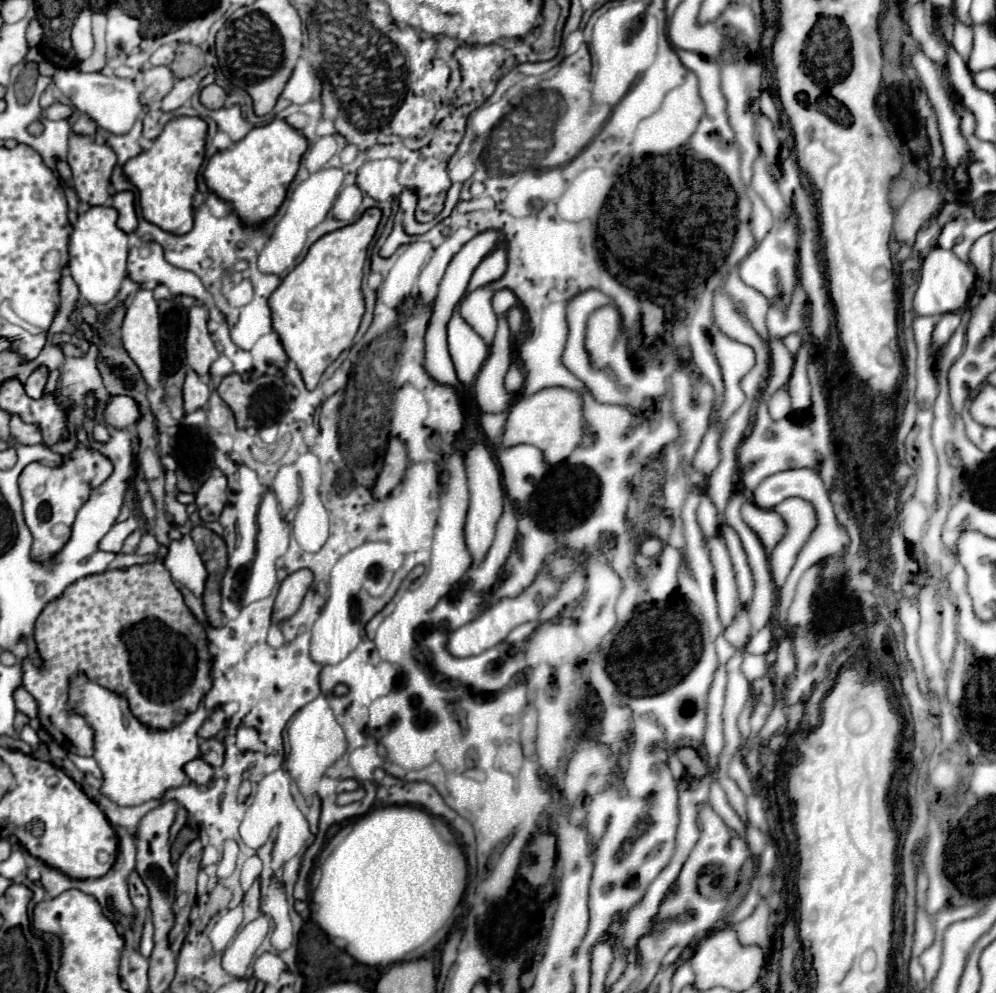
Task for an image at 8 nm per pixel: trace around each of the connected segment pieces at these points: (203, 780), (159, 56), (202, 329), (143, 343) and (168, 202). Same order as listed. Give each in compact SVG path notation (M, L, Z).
M196 758L196 760L190 760L186 766L184 766L184 772L188 774L188 778L196 784L208 784L212 778L214 778L214 768L210 764L206 764L202 758Z
M170 44L160 46L160 48L152 54L152 58L150 58L150 62L152 62L154 66L170 66L172 60L174 60L174 46L170 46Z
M192 306L188 314L188 336L186 336L186 362L202 378L208 376L210 364L218 358L218 350L206 328L206 308Z
M140 288L138 294L130 296L126 300L126 316L122 322L122 330L120 330L124 348L128 352L128 356L138 364L146 384L150 388L158 388L162 386L162 352L160 352L160 314L158 314L158 304L152 296L150 290Z
M176 118L166 124L150 150L134 156L124 164L124 174L140 190L142 216L170 234L186 234L192 230L192 200L196 178L204 162L208 124L202 118Z

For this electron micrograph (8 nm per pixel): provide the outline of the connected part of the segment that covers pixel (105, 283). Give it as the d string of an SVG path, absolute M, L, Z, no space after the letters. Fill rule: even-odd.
M94 206L80 214L74 222L74 232L70 236L70 262L68 270L78 284L80 298L90 304L108 304L120 290L126 276L128 258L128 234L116 226L118 212L108 206Z

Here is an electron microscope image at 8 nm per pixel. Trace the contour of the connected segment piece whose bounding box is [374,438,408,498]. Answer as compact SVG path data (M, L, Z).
M392 438L384 458L382 474L374 486L374 498L386 498L392 492L392 488L402 480L406 468L408 468L406 446L400 438Z

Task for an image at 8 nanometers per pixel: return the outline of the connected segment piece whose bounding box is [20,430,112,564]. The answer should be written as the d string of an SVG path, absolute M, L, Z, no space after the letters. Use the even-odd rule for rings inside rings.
M78 432L78 448L72 452L72 458L66 460L62 466L46 466L34 462L26 466L20 476L20 496L24 502L24 518L34 536L32 544L32 560L40 564L48 564L60 548L70 540L70 528L74 524L76 512L88 500L92 488L98 488L110 474L112 464L102 454L90 450L86 432Z

